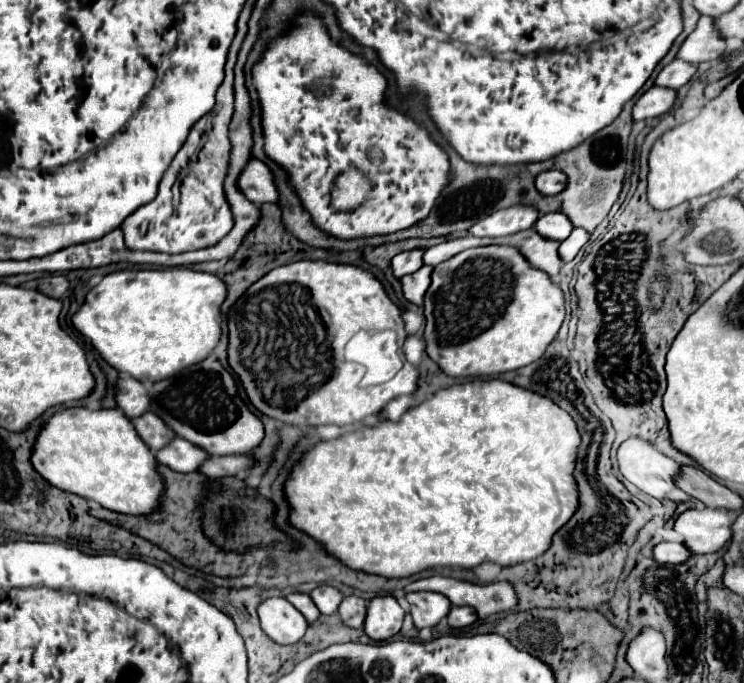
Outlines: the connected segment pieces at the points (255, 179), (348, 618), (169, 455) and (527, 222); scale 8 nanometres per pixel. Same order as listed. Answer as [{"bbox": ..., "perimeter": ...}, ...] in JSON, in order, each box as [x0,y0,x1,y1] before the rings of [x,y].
[{"bbox":[238,159,278,205],"perimeter":[[[252,159],[246,165],[242,177],[238,179],[238,185],[246,195],[246,199],[250,199],[252,203],[262,205],[278,201],[278,187],[274,187],[274,173],[260,159]]]},{"bbox":[338,597,366,629],"perimeter":[[[344,597],[338,615],[342,617],[344,625],[352,629],[360,629],[366,619],[366,601],[362,597]]]},{"bbox":[156,437,210,473],"perimeter":[[[176,437],[168,447],[156,451],[156,459],[160,465],[168,465],[178,473],[196,473],[210,455],[198,445],[190,445],[186,439]]]},{"bbox":[470,205,538,237],"perimeter":[[[512,205],[510,209],[494,211],[490,217],[484,217],[470,233],[474,237],[504,237],[524,229],[530,229],[538,219],[538,211],[532,205]]]}]

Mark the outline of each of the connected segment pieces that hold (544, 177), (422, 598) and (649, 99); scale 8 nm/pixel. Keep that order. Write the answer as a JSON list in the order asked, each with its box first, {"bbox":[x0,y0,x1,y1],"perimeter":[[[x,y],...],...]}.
[{"bbox":[536,171,566,195],"perimeter":[[[544,171],[536,177],[536,189],[542,195],[558,195],[566,189],[566,175],[562,171]]]},{"bbox":[406,593,452,629],"perimeter":[[[408,593],[406,599],[410,603],[410,615],[414,619],[414,625],[418,629],[434,627],[442,617],[448,615],[452,607],[450,601],[440,593]]]},{"bbox":[632,85,676,121],"perimeter":[[[654,85],[636,101],[636,105],[632,109],[632,117],[634,117],[634,121],[654,119],[654,117],[668,113],[674,107],[674,103],[676,103],[676,91],[674,89]]]}]

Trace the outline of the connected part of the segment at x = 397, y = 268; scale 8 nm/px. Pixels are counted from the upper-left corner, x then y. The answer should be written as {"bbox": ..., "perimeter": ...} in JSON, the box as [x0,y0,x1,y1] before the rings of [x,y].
{"bbox":[392,249,424,277],"perimeter":[[[412,249],[412,251],[402,251],[392,259],[392,269],[396,277],[404,277],[408,273],[414,273],[418,267],[422,267],[422,253],[424,249]]]}

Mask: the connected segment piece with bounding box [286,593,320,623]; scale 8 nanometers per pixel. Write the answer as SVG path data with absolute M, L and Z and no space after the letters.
M292 593L292 595L288 595L286 597L304 617L306 617L306 621L308 623L314 623L318 617L320 617L320 611L318 611L318 607L314 605L314 601L312 601L312 597L310 595L304 595L304 593Z

